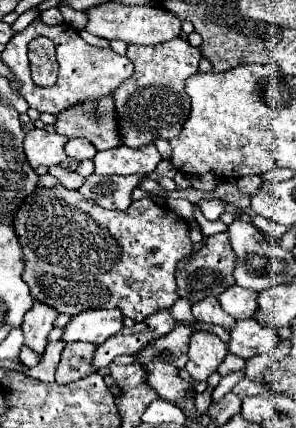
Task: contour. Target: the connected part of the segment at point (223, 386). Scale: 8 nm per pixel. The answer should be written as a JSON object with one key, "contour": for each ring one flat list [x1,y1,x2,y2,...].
{"contour":[[241,369,241,371,233,371,233,373,227,373,225,377,221,377,221,381,219,381,219,385,213,389,213,403,215,401,219,401,225,393,229,393,241,379,245,377,245,371]]}

